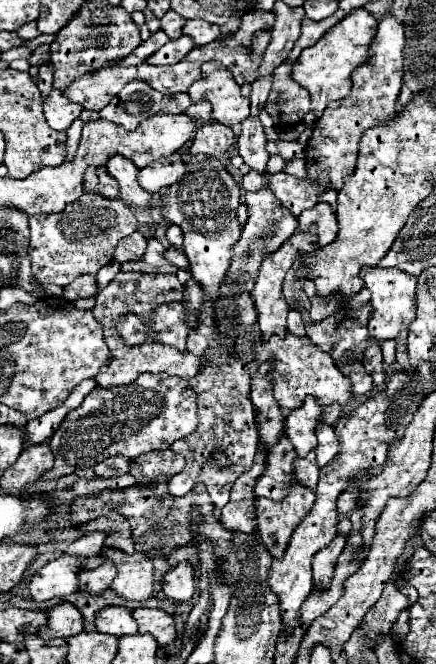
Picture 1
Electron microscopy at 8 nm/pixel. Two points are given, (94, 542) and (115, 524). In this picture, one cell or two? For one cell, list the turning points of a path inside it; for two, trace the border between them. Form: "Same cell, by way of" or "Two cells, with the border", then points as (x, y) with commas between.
Two cells, with the border (85, 533), (90, 533), (93, 531), (106, 532), (107, 538), (105, 541), (105, 547)

